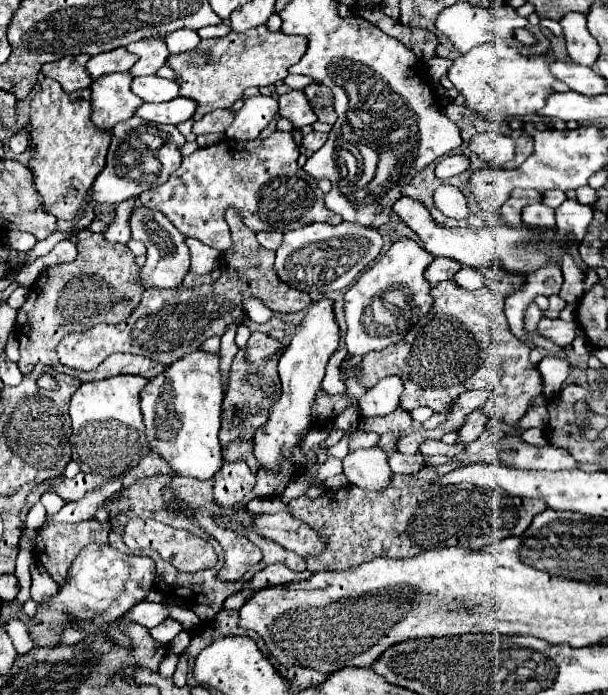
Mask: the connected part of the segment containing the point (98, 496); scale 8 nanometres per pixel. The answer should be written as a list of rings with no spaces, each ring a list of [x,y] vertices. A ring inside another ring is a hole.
[[[116,480],[116,482],[110,482],[110,484],[104,484],[102,488],[94,490],[94,492],[88,492],[80,502],[70,502],[66,504],[64,508],[58,512],[58,514],[47,517],[46,522],[42,525],[48,524],[50,521],[56,522],[82,522],[82,520],[90,520],[94,518],[96,510],[100,508],[100,504],[110,498],[116,490],[120,490],[122,484]]]

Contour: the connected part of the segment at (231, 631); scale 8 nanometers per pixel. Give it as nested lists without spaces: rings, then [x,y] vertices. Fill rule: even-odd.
[[[220,610],[218,616],[212,622],[208,622],[206,626],[198,628],[196,634],[192,634],[190,646],[184,650],[184,654],[188,656],[188,664],[192,666],[196,654],[202,648],[206,648],[208,644],[212,644],[214,640],[224,638],[224,636],[248,636],[248,638],[258,642],[256,632],[244,630],[244,628],[238,626],[238,610]]]

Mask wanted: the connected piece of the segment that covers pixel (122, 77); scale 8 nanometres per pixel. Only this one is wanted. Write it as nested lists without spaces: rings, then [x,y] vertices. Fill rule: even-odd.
[[[116,72],[92,82],[92,122],[98,130],[112,130],[116,124],[130,120],[136,108],[144,104],[130,88],[132,76]]]

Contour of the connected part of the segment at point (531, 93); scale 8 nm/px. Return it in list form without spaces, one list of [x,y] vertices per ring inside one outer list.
[[[486,42],[454,60],[452,68],[448,70],[448,78],[456,90],[464,94],[468,108],[478,112],[482,118],[498,122],[508,120],[508,116],[534,114],[546,104],[546,98],[554,92],[554,76],[550,72],[552,62],[552,52],[544,52],[540,56],[522,56],[508,44]]]

